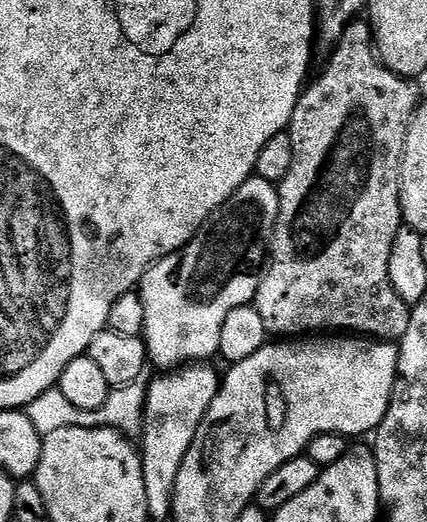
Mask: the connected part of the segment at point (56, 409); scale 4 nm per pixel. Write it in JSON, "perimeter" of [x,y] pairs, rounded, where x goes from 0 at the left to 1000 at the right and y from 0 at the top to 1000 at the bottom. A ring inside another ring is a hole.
{"perimeter":[[[333,726],[295,738],[272,739],[258,751],[251,772],[222,787],[185,787],[166,772],[157,772],[141,741],[101,749],[91,764],[82,764],[63,780],[68,803],[82,826],[98,833],[119,826],[148,826],[150,820],[190,818],[194,822],[272,822],[290,833],[321,833],[330,828],[330,810],[340,805],[340,766],[349,755],[349,730]]]}

